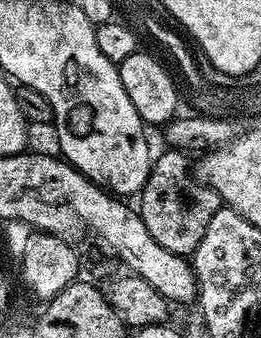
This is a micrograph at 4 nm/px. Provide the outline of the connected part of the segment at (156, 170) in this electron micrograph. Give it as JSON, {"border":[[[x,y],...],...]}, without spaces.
{"border":[[[166,150],[159,160],[157,157],[151,163],[150,176],[140,193],[140,215],[152,238],[161,240],[163,246],[176,255],[189,257],[196,246],[200,246],[208,230],[208,222],[212,222],[212,214],[219,210],[220,201],[207,184],[192,175],[192,164],[186,158],[188,156],[185,151]]]}

